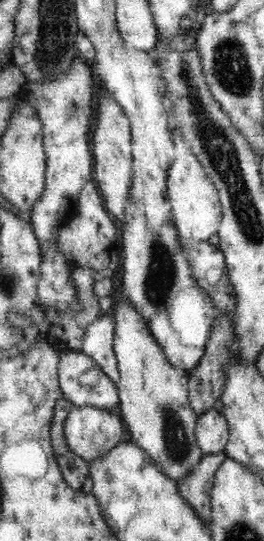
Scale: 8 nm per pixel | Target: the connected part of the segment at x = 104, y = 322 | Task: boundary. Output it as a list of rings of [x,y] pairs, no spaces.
[[[102,315],[88,326],[81,351],[93,358],[102,370],[117,383],[119,370],[114,352],[114,317]]]

